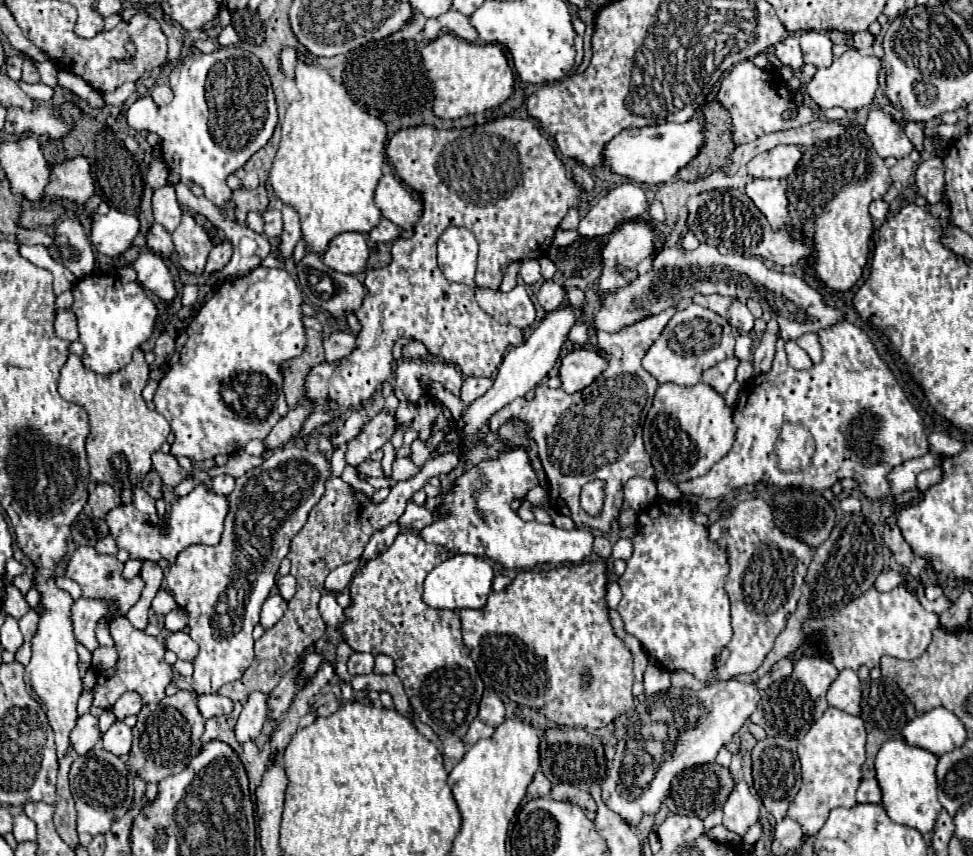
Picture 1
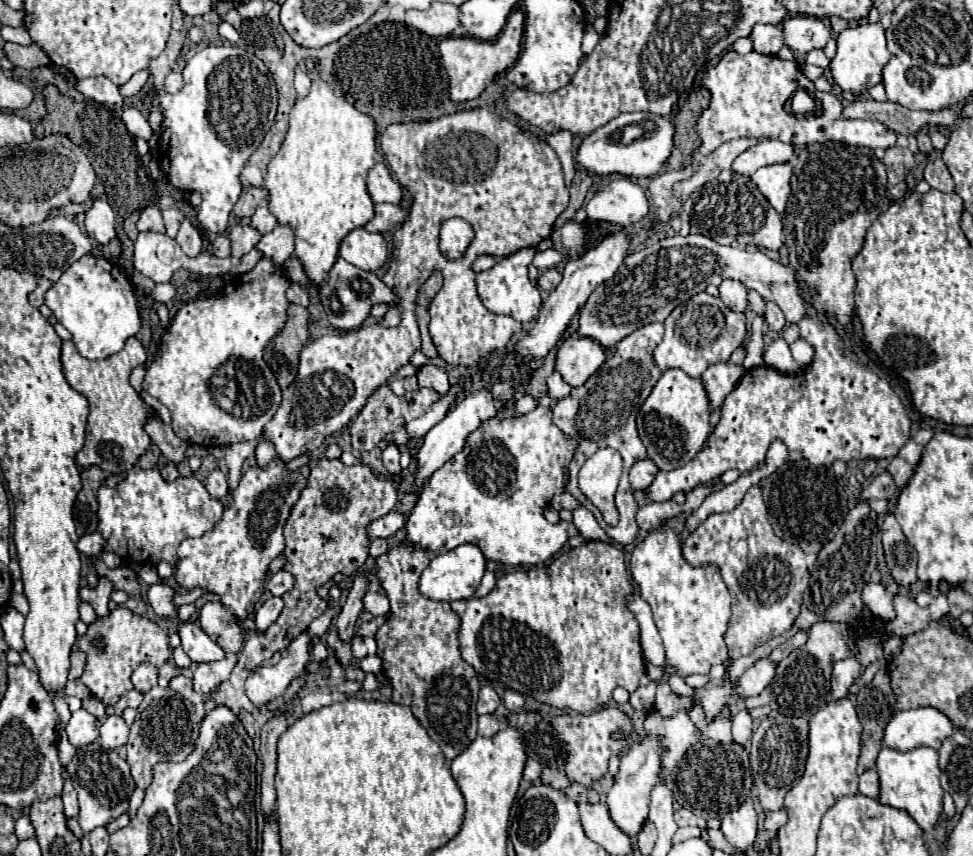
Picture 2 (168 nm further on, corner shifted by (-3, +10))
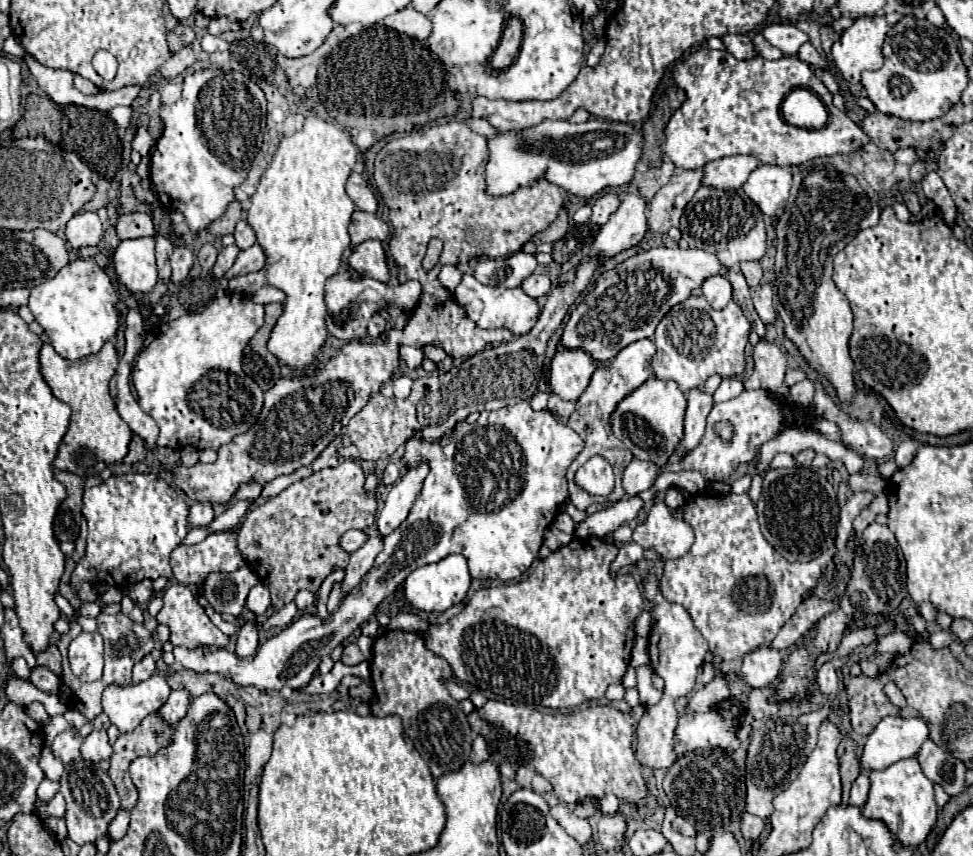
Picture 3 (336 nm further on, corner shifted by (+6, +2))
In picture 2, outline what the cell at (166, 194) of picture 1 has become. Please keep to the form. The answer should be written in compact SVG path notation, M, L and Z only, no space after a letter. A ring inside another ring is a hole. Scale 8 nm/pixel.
M165 209L165 211L163 211L163 219L165 219L167 235L169 235L171 239L175 239L175 235L177 235L177 231L179 231L179 225L181 225L181 221L185 219L183 213L177 211L177 209Z

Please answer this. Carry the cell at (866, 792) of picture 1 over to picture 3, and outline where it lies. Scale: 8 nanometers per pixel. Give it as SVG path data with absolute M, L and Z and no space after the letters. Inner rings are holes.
M862 771L858 775L858 779L854 781L852 785L852 793L850 793L850 805L856 805L856 807L864 807L866 801L868 801L868 789L870 789L870 783L868 783L868 773Z

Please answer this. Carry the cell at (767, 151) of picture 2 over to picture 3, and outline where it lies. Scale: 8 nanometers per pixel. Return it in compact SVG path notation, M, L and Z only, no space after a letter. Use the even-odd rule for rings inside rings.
M734 155L734 157L722 157L716 161L710 161L704 165L706 177L704 185L716 187L716 189L740 189L748 175L758 167L758 159L754 155Z

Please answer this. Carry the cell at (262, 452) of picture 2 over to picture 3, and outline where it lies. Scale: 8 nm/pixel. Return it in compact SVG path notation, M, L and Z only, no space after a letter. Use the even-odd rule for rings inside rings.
M250 481L250 483L242 483L242 487L238 487L236 497L238 499L258 499L260 493L262 493L262 485Z

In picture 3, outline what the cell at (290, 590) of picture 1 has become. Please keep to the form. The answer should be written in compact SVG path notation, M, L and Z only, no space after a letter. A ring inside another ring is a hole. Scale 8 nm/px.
M258 583L256 587L252 587L252 591L248 593L248 599L246 599L246 607L254 615L264 615L268 611L268 607L270 607L270 593L268 593L264 583Z

